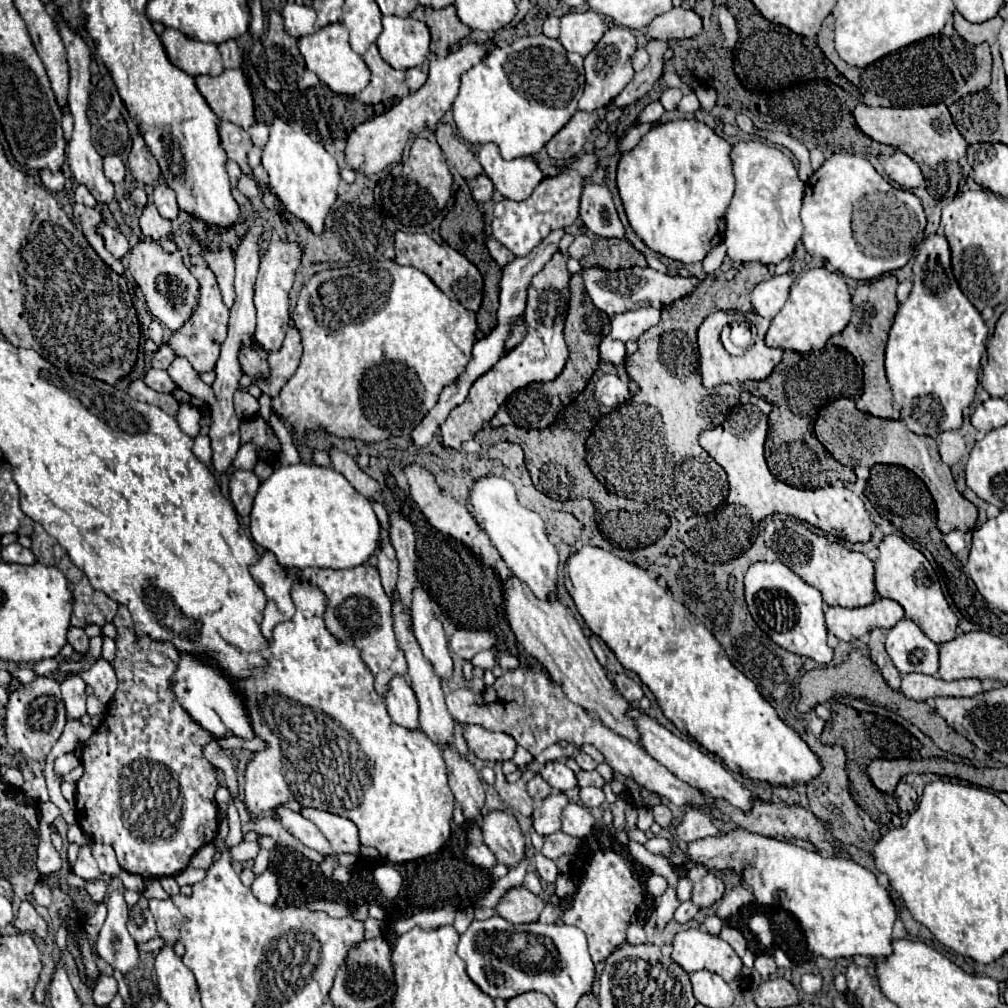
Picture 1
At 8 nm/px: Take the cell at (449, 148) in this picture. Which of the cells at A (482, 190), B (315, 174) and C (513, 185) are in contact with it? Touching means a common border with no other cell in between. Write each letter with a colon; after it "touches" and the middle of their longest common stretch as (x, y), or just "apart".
A: touches (475, 177)
B: apart
C: touches (479, 162)

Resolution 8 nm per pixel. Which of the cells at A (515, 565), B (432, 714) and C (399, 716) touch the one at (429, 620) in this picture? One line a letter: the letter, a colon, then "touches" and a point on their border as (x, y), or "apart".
A: apart
B: touches (422, 650)
C: apart

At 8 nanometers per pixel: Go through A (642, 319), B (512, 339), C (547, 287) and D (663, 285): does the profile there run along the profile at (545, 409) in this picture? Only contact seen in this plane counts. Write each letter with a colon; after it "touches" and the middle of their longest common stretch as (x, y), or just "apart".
A: touches (610, 326)
B: apart
C: touches (563, 338)
D: touches (590, 297)

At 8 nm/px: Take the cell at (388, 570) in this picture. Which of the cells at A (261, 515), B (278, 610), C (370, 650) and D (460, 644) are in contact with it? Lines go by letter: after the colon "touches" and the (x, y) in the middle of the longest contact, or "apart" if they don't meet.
A: touches (379, 543)
B: apart
C: touches (381, 581)
D: apart

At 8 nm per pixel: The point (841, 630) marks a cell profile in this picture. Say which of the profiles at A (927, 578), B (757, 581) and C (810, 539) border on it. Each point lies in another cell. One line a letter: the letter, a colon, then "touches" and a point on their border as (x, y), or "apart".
A: touches (895, 602)
B: touches (825, 620)
C: touches (851, 607)

